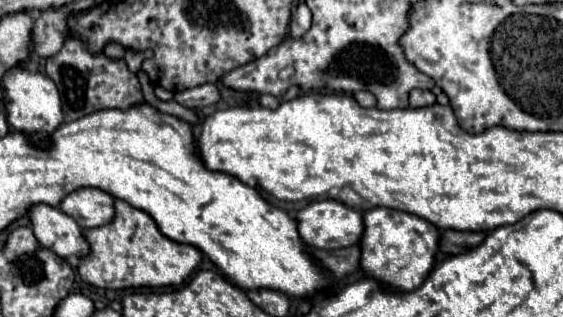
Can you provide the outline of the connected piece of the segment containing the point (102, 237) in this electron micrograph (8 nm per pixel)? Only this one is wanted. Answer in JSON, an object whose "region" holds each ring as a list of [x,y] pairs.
{"region":[[[115,200],[113,222],[85,230],[85,238],[91,244],[87,258],[81,258],[79,274],[81,278],[97,288],[161,288],[161,286],[181,286],[201,264],[201,250],[191,244],[179,244],[161,234],[155,220],[129,206],[123,200]]]}

